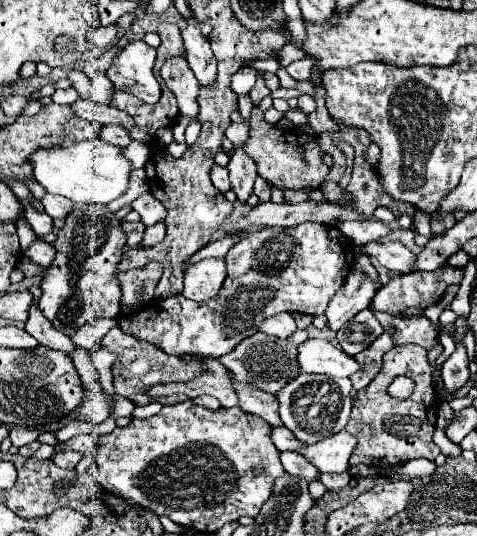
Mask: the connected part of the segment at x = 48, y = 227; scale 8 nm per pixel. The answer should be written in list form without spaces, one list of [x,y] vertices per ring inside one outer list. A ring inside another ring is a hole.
[[[21,200],[21,204],[23,204],[23,208],[25,208],[27,222],[31,224],[33,232],[37,234],[37,238],[43,238],[43,236],[47,236],[49,232],[53,232],[53,218],[51,218],[49,214],[37,212],[35,208],[31,208],[31,206],[29,206],[27,202],[23,202],[23,200]]]

